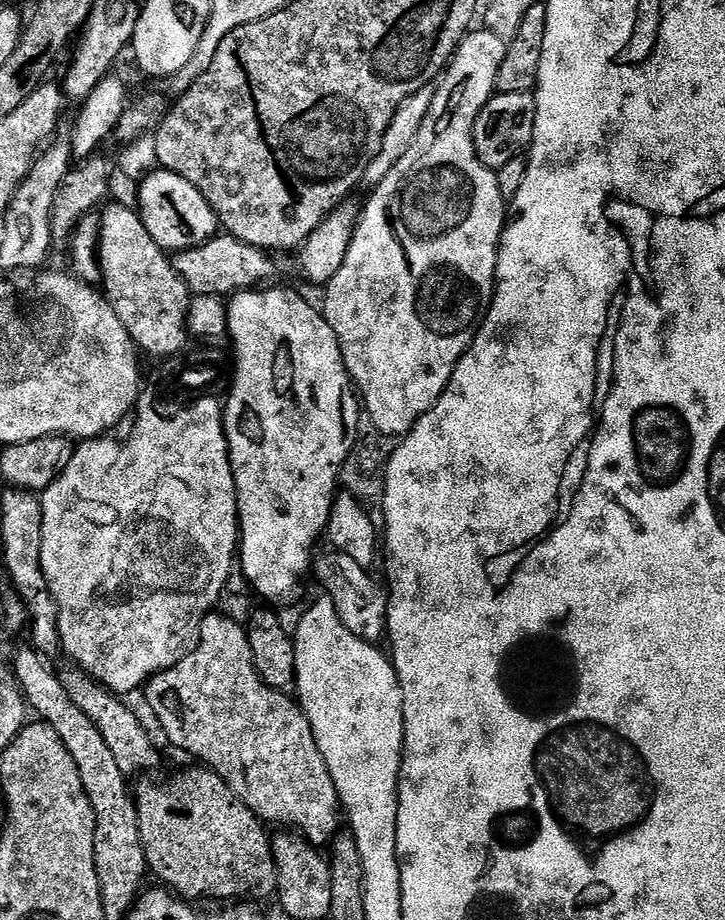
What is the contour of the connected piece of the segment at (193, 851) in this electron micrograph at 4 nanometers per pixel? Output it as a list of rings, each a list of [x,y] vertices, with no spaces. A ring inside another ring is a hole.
[[[207,766],[195,767],[174,773],[172,784],[159,784],[156,780],[148,780],[152,778],[144,778],[137,788],[135,785],[138,830],[149,873],[153,877],[156,875],[161,880],[157,880],[161,885],[167,886],[177,897],[188,902],[260,902],[256,900],[264,900],[267,896],[275,897],[276,867],[270,832],[267,832],[269,829],[260,817],[248,809],[246,802],[236,797],[234,790],[226,786],[226,782],[218,773]]]

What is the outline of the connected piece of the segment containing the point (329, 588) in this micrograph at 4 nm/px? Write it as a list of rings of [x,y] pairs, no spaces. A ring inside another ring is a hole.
[[[328,550],[325,556],[317,555],[314,560],[314,576],[320,579],[323,591],[333,600],[338,618],[346,629],[358,638],[371,642],[385,639],[388,631],[388,593],[376,585],[372,572],[354,562],[353,558],[335,550]]]

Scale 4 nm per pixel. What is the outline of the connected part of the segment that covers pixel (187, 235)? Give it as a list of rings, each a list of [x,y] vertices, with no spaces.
[[[157,167],[139,181],[139,189],[138,211],[142,222],[146,230],[150,230],[150,238],[154,238],[154,242],[158,242],[158,246],[165,252],[185,252],[187,248],[197,248],[217,235],[218,217],[215,210],[210,202],[206,202],[206,198],[202,198],[198,189],[186,182],[186,178]]]

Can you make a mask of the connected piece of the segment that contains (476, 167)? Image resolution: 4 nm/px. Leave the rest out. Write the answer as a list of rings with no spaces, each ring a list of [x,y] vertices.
[[[485,30],[469,31],[468,35],[460,41],[456,48],[456,53],[449,60],[447,68],[444,69],[435,85],[430,102],[430,110],[418,130],[418,138],[398,158],[398,166],[386,174],[384,181],[375,185],[371,189],[372,197],[368,204],[363,205],[360,213],[360,220],[356,224],[356,233],[350,242],[350,250],[346,250],[346,262],[342,262],[342,270],[334,274],[334,278],[323,289],[324,304],[322,311],[326,322],[334,330],[334,334],[340,343],[340,349],[344,355],[344,365],[348,371],[351,383],[360,387],[360,392],[364,395],[362,399],[363,407],[371,416],[373,426],[382,435],[403,438],[407,436],[409,430],[416,425],[420,417],[425,416],[438,402],[438,398],[446,390],[458,362],[464,357],[465,352],[474,342],[476,331],[480,328],[480,323],[486,318],[486,314],[492,305],[492,295],[496,293],[496,259],[500,253],[500,235],[504,233],[506,223],[506,196],[500,189],[500,180],[493,169],[488,168],[478,158],[474,150],[474,122],[478,114],[488,105],[496,92],[496,79],[498,70],[502,70],[502,58],[506,58],[507,43],[498,38],[497,35]]]

